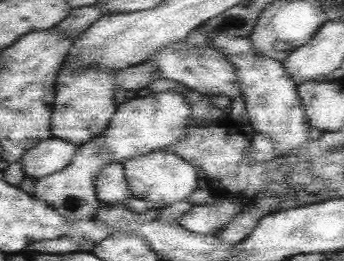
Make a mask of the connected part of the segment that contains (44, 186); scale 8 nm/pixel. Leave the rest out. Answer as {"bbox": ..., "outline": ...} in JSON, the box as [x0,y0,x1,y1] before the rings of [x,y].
{"bbox":[32,136,116,220],"outline":[[[102,136],[92,138],[90,142],[84,142],[78,146],[72,162],[66,168],[62,168],[60,172],[54,172],[42,180],[34,180],[36,192],[32,196],[48,202],[54,210],[58,210],[62,216],[66,216],[70,220],[90,220],[102,208],[102,200],[98,200],[98,194],[96,194],[96,176],[98,176],[98,172],[102,172],[102,168],[106,168],[112,162],[116,162],[116,160],[114,160],[112,152],[104,146],[104,138]]]}

